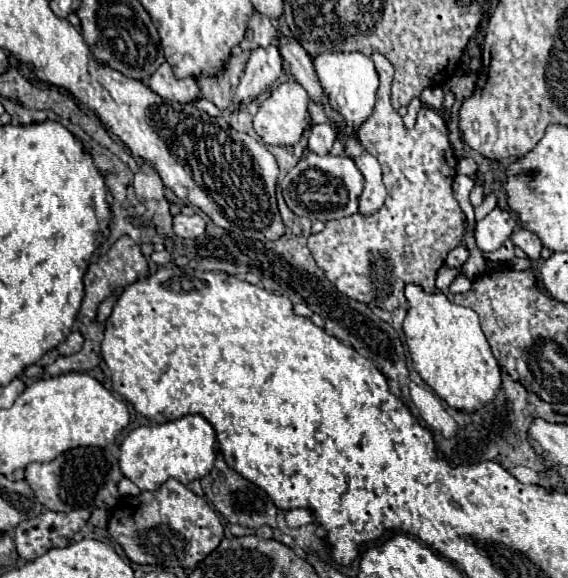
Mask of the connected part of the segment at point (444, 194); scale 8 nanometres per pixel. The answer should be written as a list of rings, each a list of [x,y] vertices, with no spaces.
[[[373,54],[371,60],[379,66],[381,86],[377,90],[377,102],[373,114],[359,126],[359,140],[373,154],[383,168],[383,184],[387,188],[385,204],[371,216],[353,214],[349,218],[331,220],[325,224],[325,230],[309,236],[309,250],[313,260],[325,272],[327,280],[339,288],[345,296],[359,300],[363,304],[377,306],[387,312],[395,312],[401,304],[407,302],[405,286],[419,284],[425,292],[435,292],[435,274],[445,262],[449,250],[461,244],[465,234],[465,214],[459,208],[453,194],[453,180],[457,176],[457,158],[453,154],[449,132],[445,120],[433,108],[421,108],[417,114],[415,126],[405,128],[401,116],[389,102],[389,76],[393,76],[393,66],[381,54]]]

